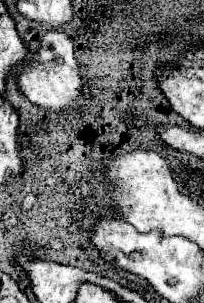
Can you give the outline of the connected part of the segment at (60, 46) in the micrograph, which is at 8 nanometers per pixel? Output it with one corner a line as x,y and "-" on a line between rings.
49,29
37,51
37,57
25,65
23,73
19,75
19,89
21,93
35,105
51,109
51,111
67,111
67,109
81,109
85,101
83,93
83,77
79,69
79,61
73,53
73,41
55,29

